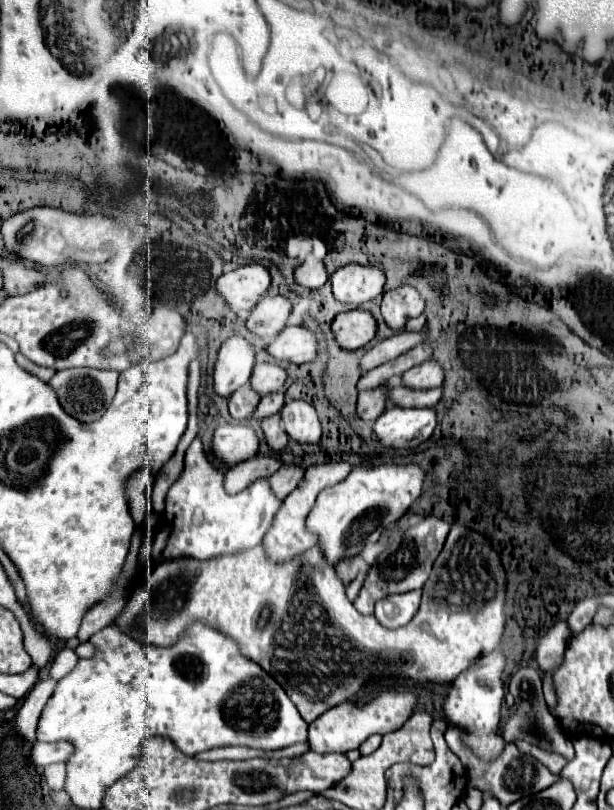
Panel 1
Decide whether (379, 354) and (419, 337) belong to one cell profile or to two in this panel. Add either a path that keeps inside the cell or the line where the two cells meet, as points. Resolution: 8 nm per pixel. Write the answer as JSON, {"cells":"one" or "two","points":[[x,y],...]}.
{"cells":"one","points":[[399,342]]}

